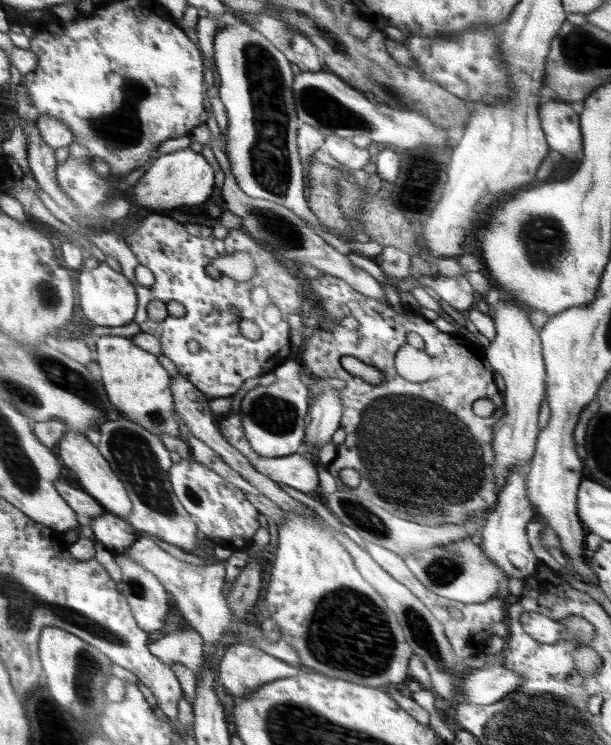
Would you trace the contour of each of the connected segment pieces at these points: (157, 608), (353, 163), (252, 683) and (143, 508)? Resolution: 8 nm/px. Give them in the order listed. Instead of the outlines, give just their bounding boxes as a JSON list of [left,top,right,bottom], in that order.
[[113,552,169,634],[323,135,372,169],[217,641,298,698],[97,419,198,553]]

